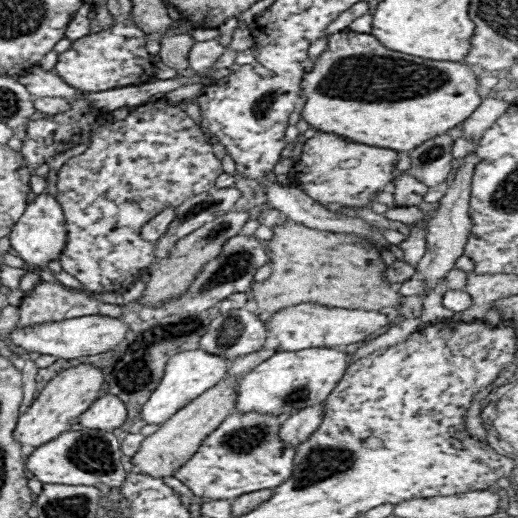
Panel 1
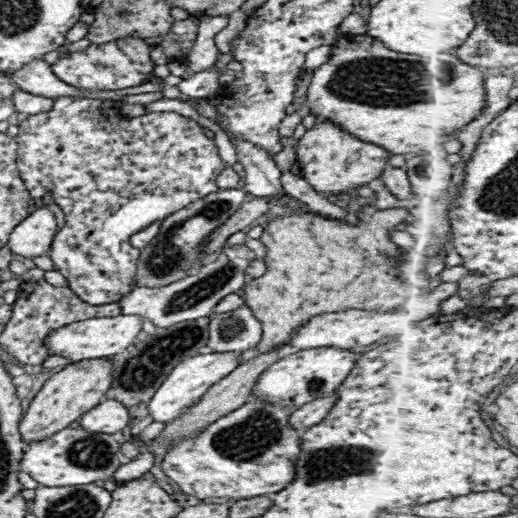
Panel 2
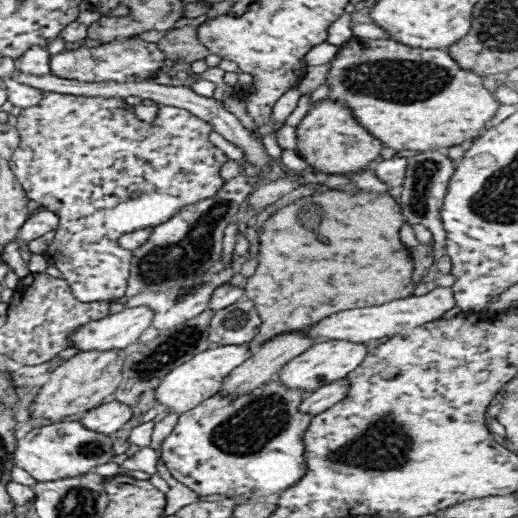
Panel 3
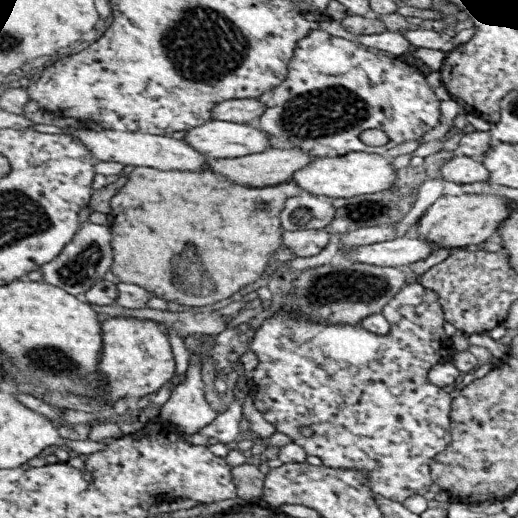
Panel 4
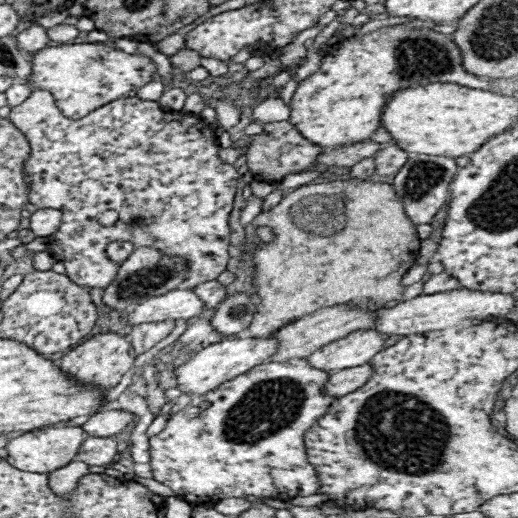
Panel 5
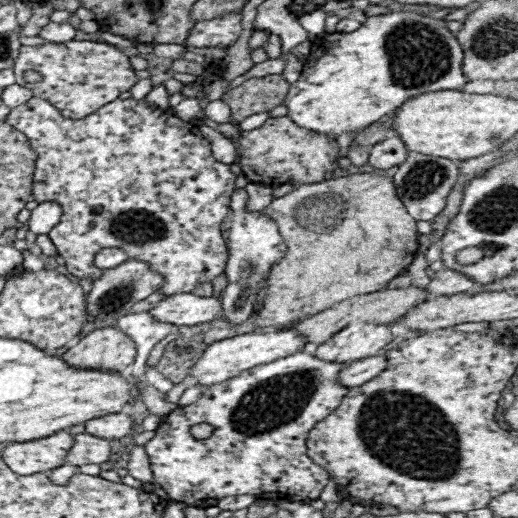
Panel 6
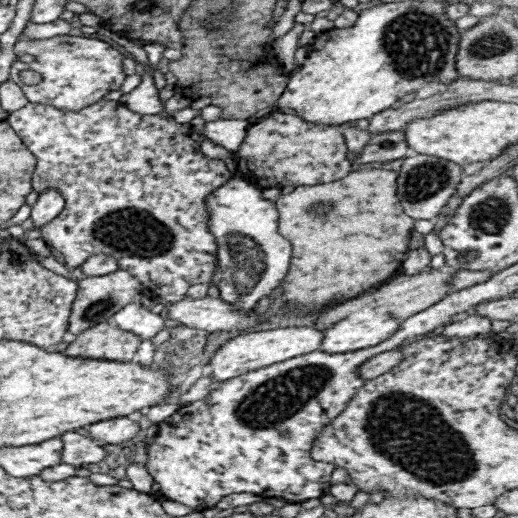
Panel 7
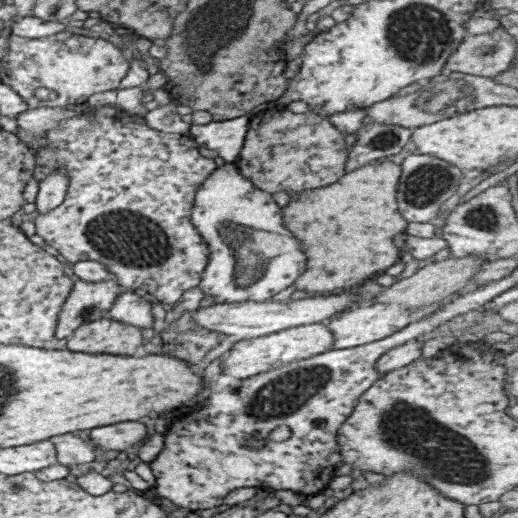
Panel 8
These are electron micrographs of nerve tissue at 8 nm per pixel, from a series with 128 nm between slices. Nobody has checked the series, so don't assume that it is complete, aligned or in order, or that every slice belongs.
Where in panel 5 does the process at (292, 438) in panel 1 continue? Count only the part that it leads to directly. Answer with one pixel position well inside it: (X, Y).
(340, 383)

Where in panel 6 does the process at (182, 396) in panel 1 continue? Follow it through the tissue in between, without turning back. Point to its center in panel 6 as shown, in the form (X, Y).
(225, 358)

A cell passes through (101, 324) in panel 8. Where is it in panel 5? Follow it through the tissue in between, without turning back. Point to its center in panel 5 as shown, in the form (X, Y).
(99, 363)

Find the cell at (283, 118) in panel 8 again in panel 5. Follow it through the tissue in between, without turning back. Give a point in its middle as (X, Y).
(279, 151)

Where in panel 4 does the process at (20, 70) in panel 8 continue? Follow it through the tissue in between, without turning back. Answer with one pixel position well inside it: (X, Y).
(345, 497)

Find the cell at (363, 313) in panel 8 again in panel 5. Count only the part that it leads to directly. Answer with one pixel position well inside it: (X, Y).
(358, 348)

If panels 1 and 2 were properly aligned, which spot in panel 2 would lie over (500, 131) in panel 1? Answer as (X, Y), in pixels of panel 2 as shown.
(500, 128)

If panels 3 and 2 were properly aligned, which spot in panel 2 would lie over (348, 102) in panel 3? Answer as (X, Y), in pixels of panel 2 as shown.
(348, 105)

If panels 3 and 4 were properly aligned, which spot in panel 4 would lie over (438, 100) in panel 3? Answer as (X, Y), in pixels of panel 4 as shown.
(32, 336)

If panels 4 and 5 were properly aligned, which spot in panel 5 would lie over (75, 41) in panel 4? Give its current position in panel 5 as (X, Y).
(514, 388)

